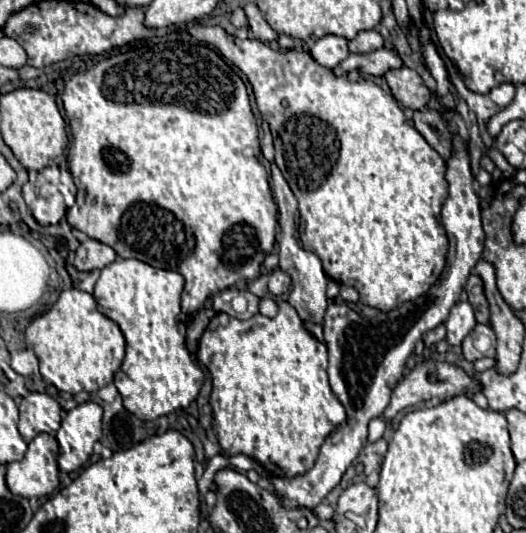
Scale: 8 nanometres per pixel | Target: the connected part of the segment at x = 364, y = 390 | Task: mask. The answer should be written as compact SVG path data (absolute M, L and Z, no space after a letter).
M425 23L419 29L419 43L421 43L421 51L425 57L425 65L437 83L437 99L443 109L443 119L447 121L449 131L453 133L453 153L447 159L447 173L445 173L445 179L449 183L449 195L441 209L441 223L449 237L445 275L427 291L427 295L419 297L417 301L409 301L401 305L401 309L381 313L375 319L375 323L359 315L357 311L353 311L347 303L337 303L337 301L329 303L325 312L325 321L323 321L323 343L327 345L327 351L329 351L329 383L331 383L335 397L341 401L341 405L347 411L347 421L325 439L313 469L309 469L305 475L297 475L291 479L289 477L273 479L275 495L279 497L285 509L295 509L295 507L315 509L321 503L321 499L335 485L339 485L343 473L347 471L347 467L353 463L359 449L367 441L369 421L373 417L381 417L385 407L389 405L391 393L397 381L403 377L405 361L413 353L415 343L423 337L423 333L445 323L451 307L459 301L461 289L471 269L481 259L485 233L481 227L479 195L475 191L475 179L473 179L471 165L469 165L469 149L467 149L465 139L459 135L457 123L453 121L455 97L451 95L449 73L429 37L429 29Z

